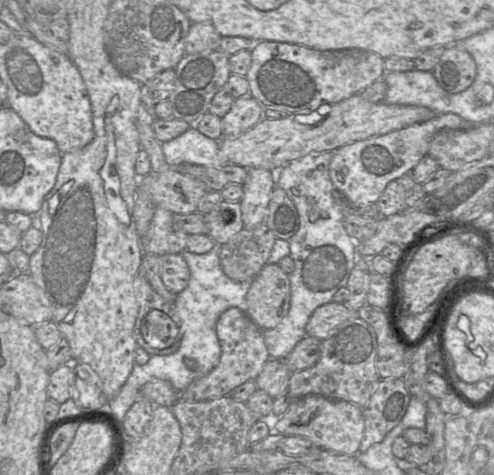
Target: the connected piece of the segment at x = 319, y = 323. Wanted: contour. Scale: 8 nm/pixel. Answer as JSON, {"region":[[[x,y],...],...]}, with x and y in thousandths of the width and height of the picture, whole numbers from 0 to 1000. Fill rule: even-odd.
{"region":[[[668,636],[654,640],[638,651],[623,674],[617,688],[619,707],[652,718],[694,678],[721,667],[723,657],[694,638]]]}

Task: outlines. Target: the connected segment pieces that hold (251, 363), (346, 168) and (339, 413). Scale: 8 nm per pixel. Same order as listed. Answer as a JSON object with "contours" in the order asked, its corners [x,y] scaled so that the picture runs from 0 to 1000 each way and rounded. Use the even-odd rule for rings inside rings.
{"contours":[[[[468,646],[437,678],[437,703],[447,728],[441,766],[417,792],[393,800],[370,825],[364,842],[403,846],[457,834],[474,817],[502,800],[516,800],[534,766],[547,756],[536,726],[532,695],[490,653]]],[[[919,238],[830,263],[789,280],[700,303],[674,320],[666,368],[676,396],[717,438],[761,427],[785,385],[828,366],[848,339],[866,326],[874,288],[895,274],[947,272],[957,263]]],[[[623,832],[593,842],[581,865],[563,878],[557,903],[575,918],[619,922],[652,947],[721,958],[739,907],[735,861],[704,844]]]]}

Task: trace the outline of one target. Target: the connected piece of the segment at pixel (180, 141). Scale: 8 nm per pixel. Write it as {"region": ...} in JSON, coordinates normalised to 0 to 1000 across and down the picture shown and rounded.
{"region":[[[389,263],[377,278],[326,307],[336,341],[348,354],[370,345],[447,354],[468,345],[445,316],[445,295],[411,284]]]}

